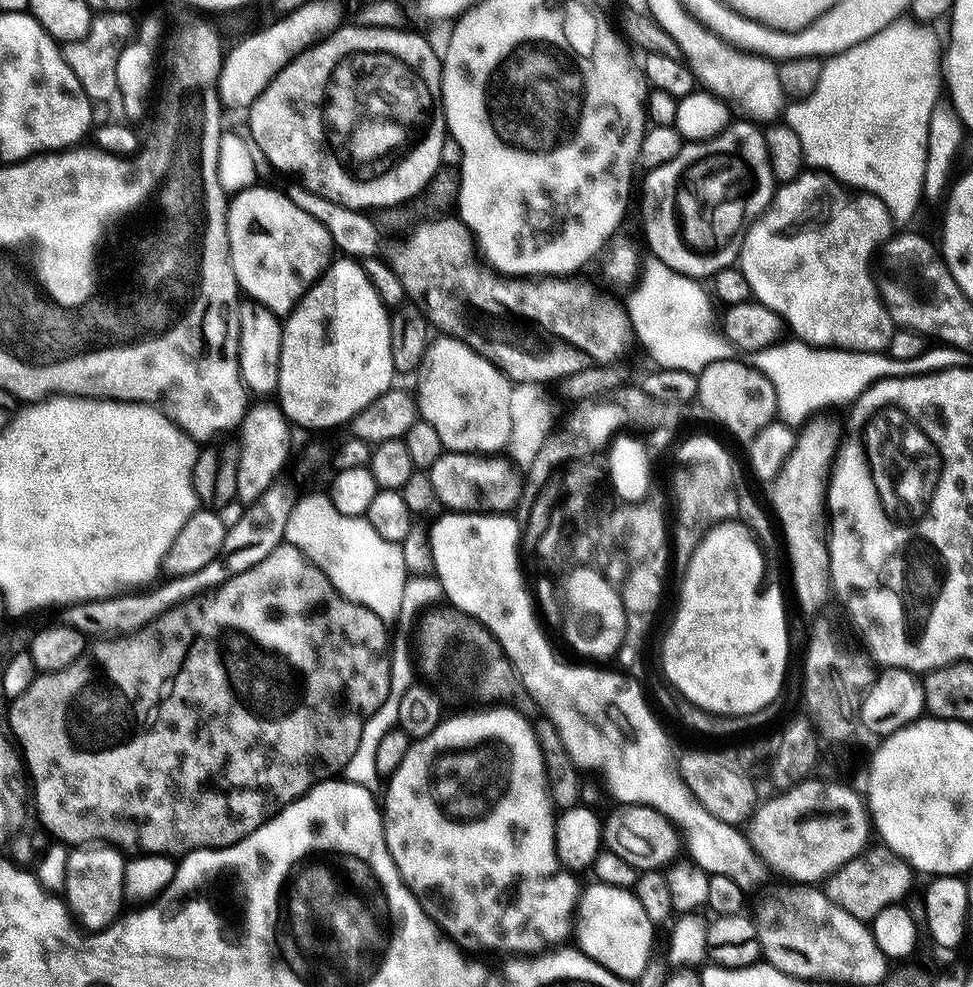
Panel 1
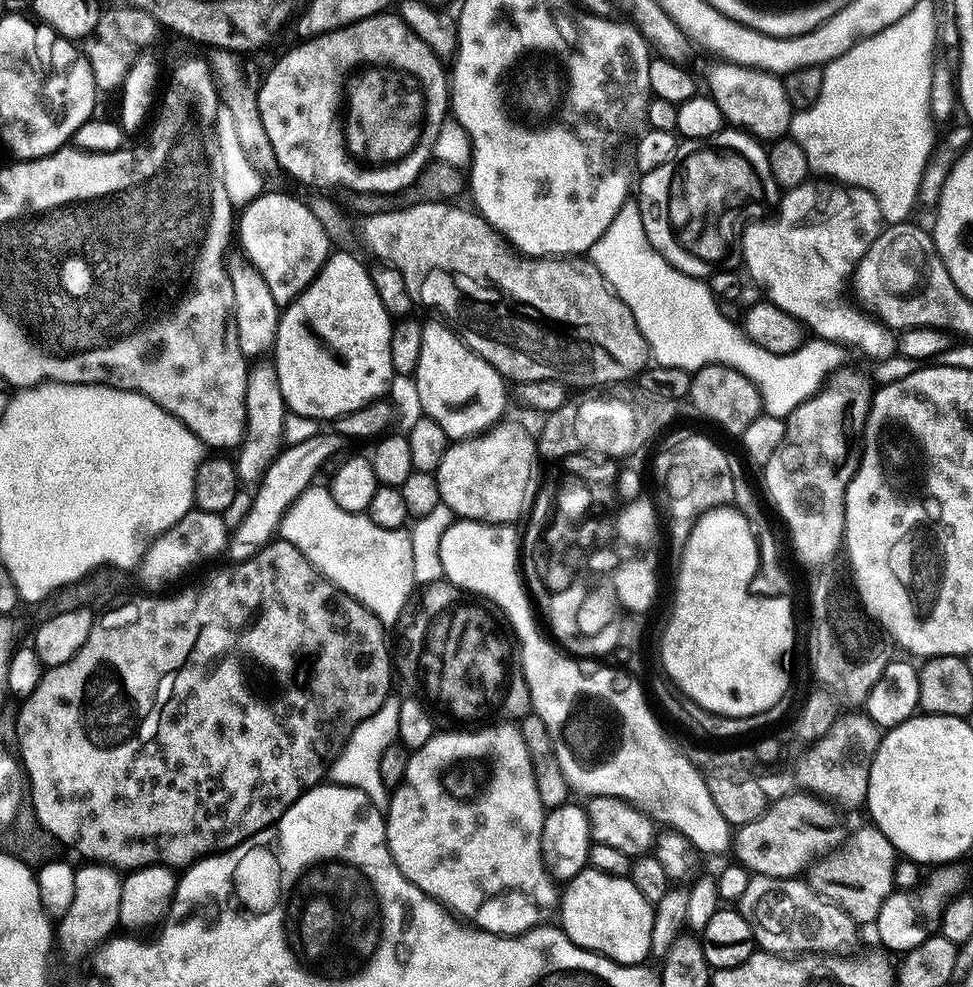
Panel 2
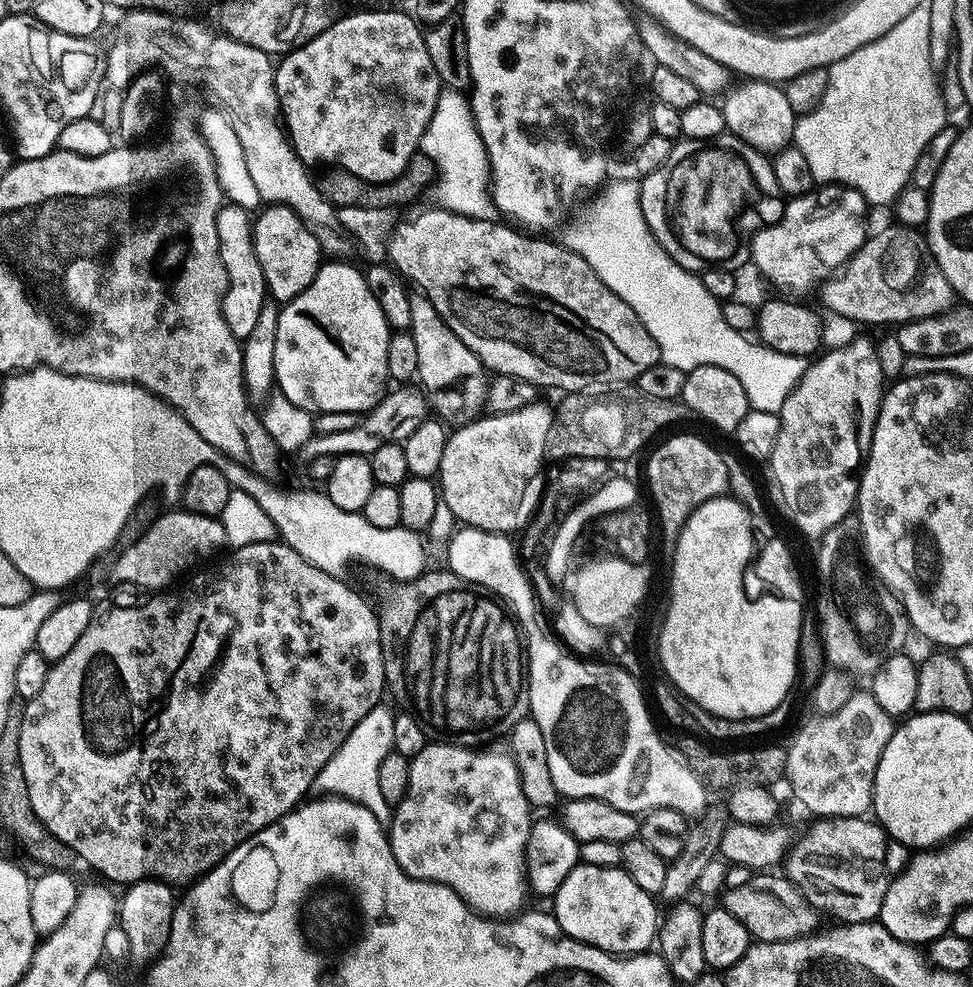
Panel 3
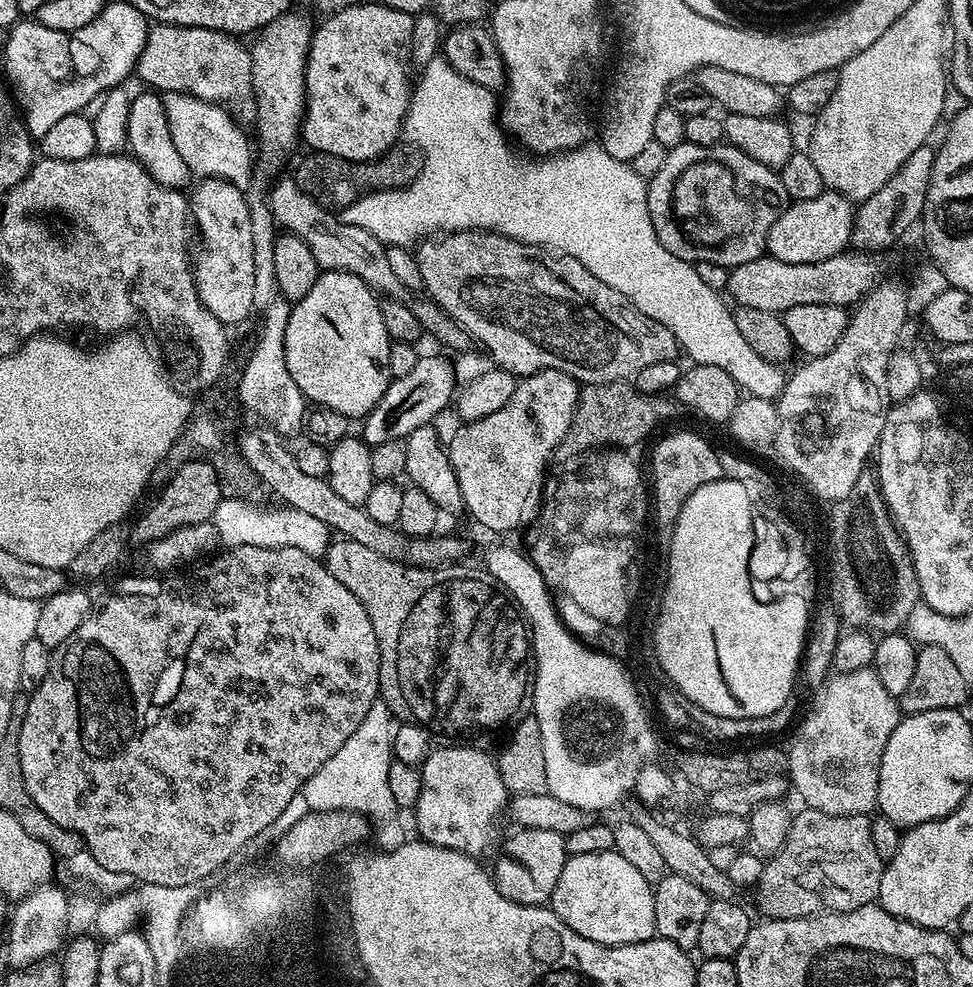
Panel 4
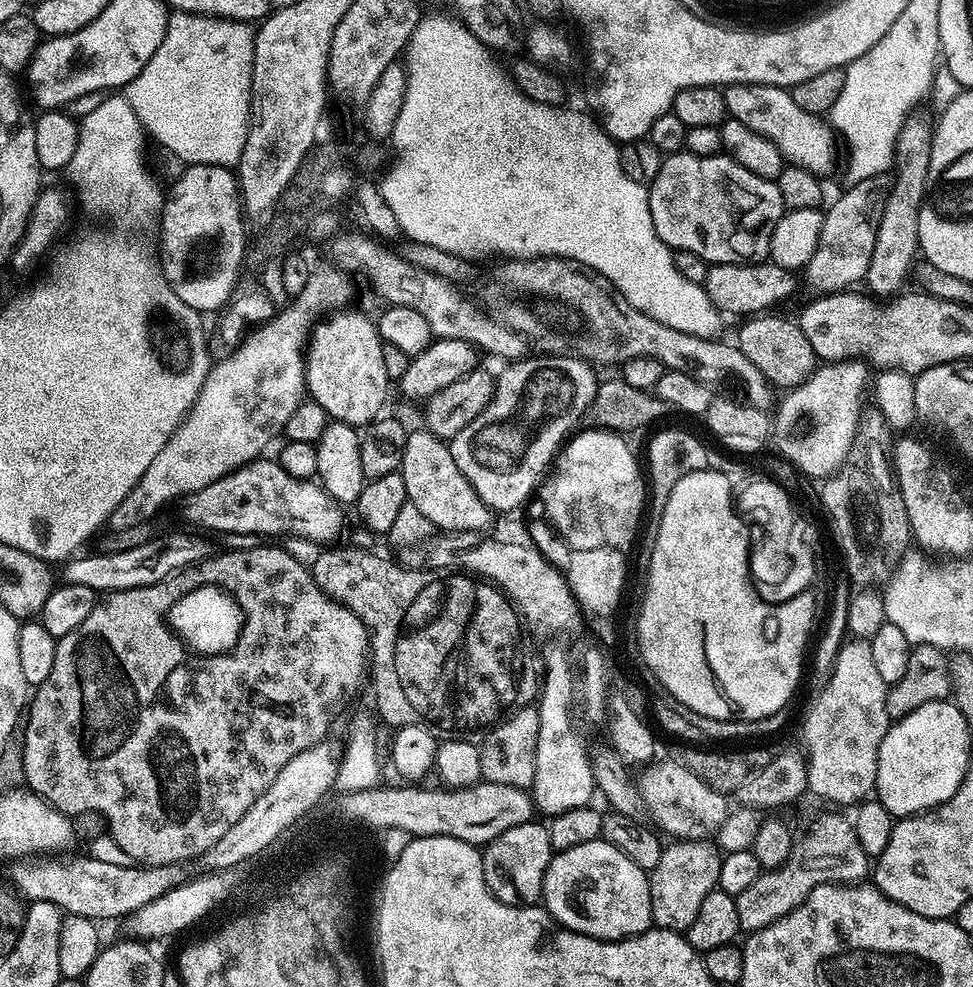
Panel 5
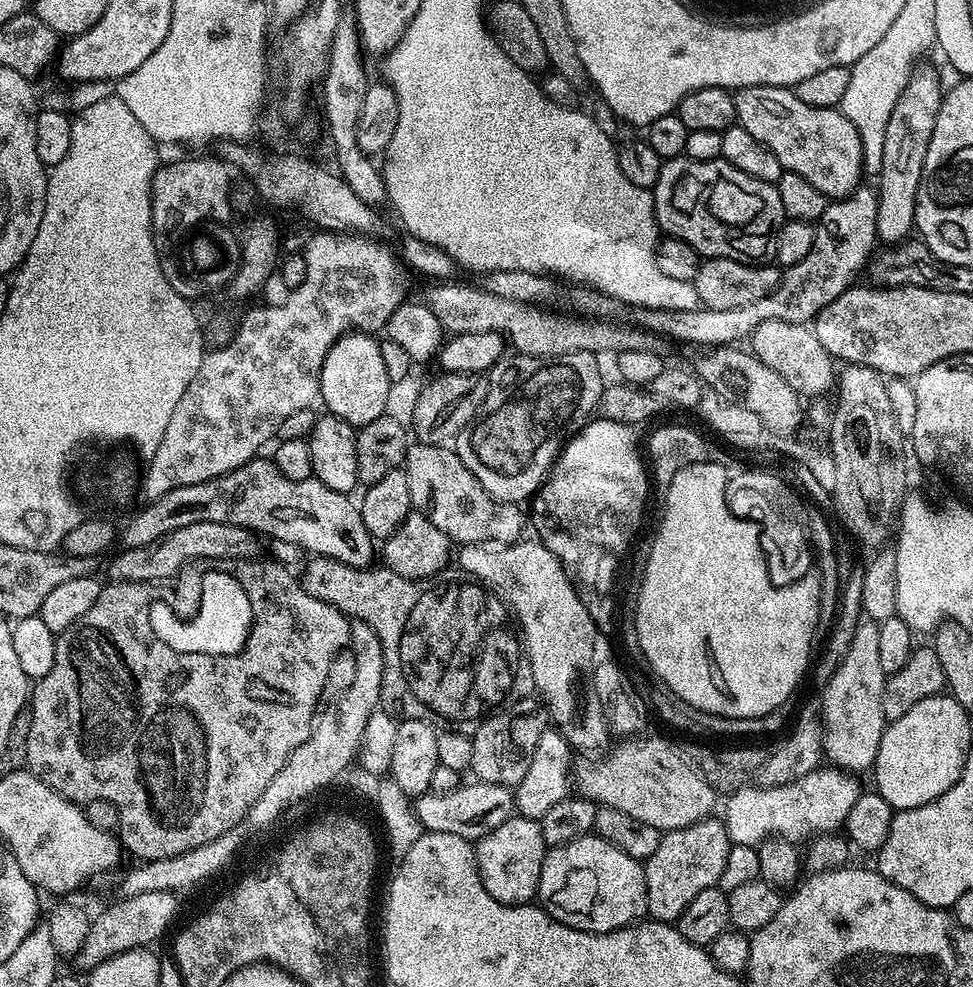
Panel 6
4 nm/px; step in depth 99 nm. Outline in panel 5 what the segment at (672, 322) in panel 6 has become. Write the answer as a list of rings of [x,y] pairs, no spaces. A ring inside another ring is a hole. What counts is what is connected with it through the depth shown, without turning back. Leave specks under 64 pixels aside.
[[[883,172],[874,178],[866,178],[845,187],[845,192],[832,205],[827,205],[820,245],[806,265],[806,273],[817,288],[817,293],[843,292],[867,277],[870,258],[874,254],[874,242],[878,228],[882,226],[884,207],[892,194],[893,183],[893,177]]]

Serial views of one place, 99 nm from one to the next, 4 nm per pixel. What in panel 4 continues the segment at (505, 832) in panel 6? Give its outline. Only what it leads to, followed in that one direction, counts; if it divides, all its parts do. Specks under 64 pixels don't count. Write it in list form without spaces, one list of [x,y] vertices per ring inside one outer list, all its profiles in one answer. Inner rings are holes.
[[[521,828],[513,831],[513,836],[503,841],[496,860],[494,879],[496,889],[510,902],[544,906],[554,894],[554,886],[558,886],[558,878],[562,874],[562,866],[568,860],[568,851],[564,845],[564,836],[554,834],[554,830],[530,830]]]

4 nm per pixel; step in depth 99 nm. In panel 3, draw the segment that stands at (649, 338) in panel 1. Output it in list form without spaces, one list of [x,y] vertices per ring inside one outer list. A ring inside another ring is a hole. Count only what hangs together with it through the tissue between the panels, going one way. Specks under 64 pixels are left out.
[[[632,180],[605,183],[595,193],[597,196],[565,226],[562,243],[590,262],[594,274],[638,314],[642,326],[646,326],[650,338],[654,338],[660,348],[663,363],[678,366],[685,374],[698,366],[720,366],[720,360],[716,360],[716,320],[720,320],[732,336],[740,331],[726,322],[721,301],[706,290],[703,279],[678,266],[656,241],[642,214],[640,185]],[[708,324],[712,324],[712,328],[708,328]],[[704,336],[708,336],[708,340],[704,340]],[[700,356],[704,356],[704,360],[700,360]],[[708,356],[712,356],[712,360],[708,360]]]

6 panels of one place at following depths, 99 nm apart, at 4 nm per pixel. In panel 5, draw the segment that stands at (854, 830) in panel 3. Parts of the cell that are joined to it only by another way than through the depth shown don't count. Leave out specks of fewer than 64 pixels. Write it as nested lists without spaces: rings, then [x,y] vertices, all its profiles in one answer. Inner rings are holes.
[[[824,812],[809,822],[808,829],[801,836],[799,833],[793,839],[788,861],[781,868],[761,871],[760,876],[754,878],[754,883],[736,896],[741,933],[758,932],[778,918],[790,914],[790,910],[797,908],[818,886],[852,886],[863,881],[869,872],[870,857],[866,850],[862,850],[858,834],[854,834],[851,819],[836,812]]]

